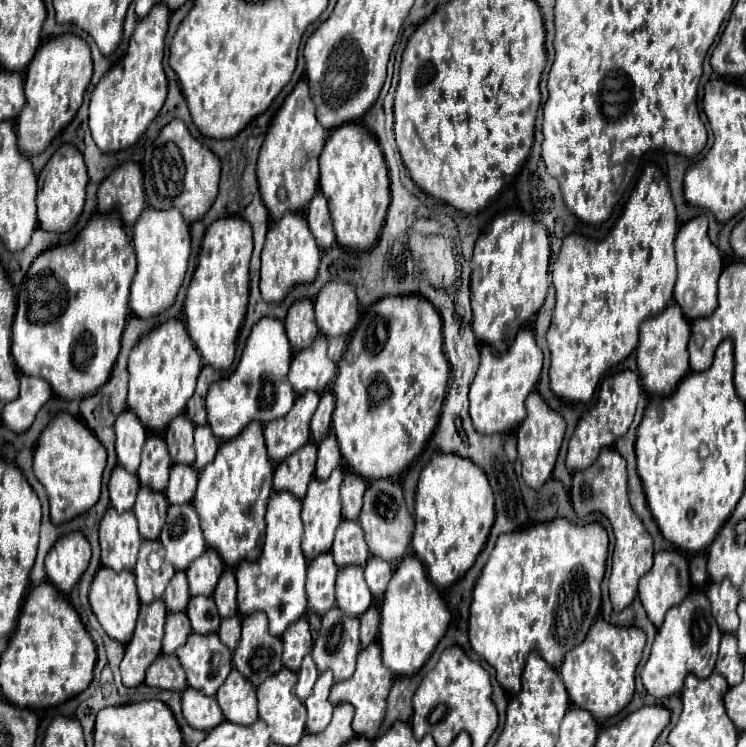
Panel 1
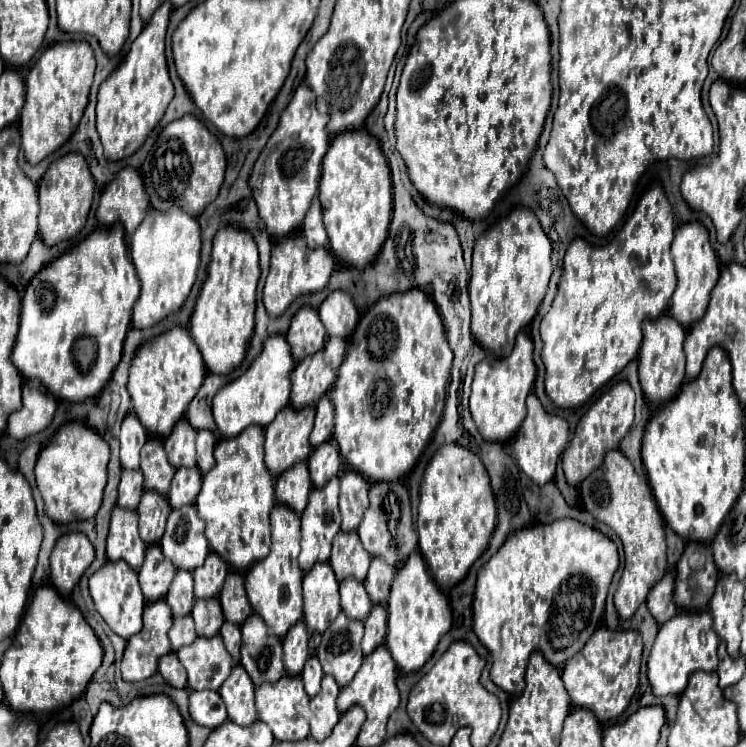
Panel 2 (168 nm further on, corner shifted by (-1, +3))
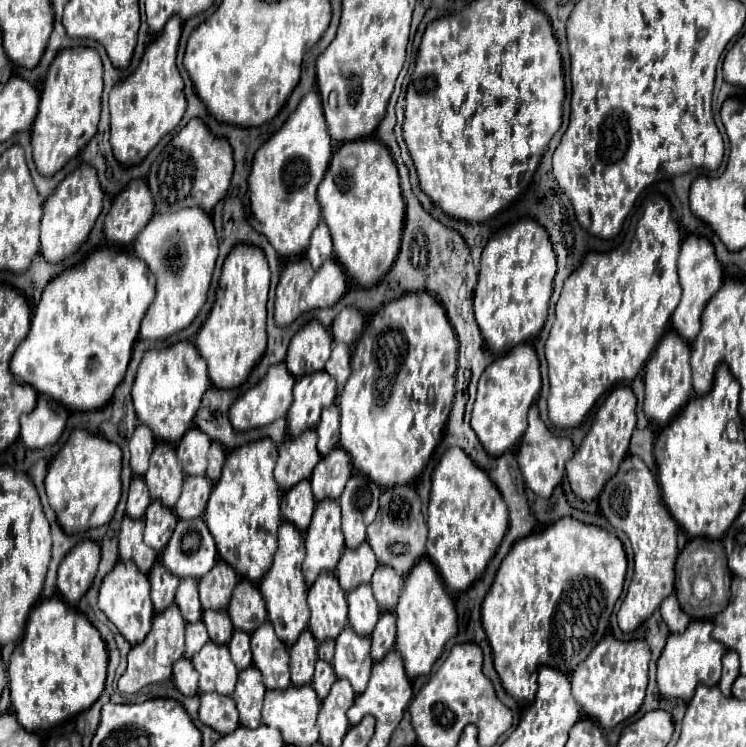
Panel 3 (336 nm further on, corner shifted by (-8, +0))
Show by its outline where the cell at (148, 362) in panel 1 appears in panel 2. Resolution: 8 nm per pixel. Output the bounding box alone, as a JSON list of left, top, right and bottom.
[127,326,207,436]

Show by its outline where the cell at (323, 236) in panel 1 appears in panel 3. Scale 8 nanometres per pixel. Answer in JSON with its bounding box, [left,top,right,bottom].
[306,221,332,271]

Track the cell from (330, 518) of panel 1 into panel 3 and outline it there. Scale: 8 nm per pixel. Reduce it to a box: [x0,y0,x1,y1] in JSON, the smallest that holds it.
[304,501,344,585]

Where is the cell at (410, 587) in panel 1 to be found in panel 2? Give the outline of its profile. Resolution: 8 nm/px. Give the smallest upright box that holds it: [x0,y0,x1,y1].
[387,550,451,672]

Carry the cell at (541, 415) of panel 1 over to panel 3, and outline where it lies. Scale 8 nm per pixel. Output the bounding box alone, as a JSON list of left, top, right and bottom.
[518,405,574,499]

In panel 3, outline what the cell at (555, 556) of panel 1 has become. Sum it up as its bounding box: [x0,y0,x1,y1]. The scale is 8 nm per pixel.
[482,517,628,703]

